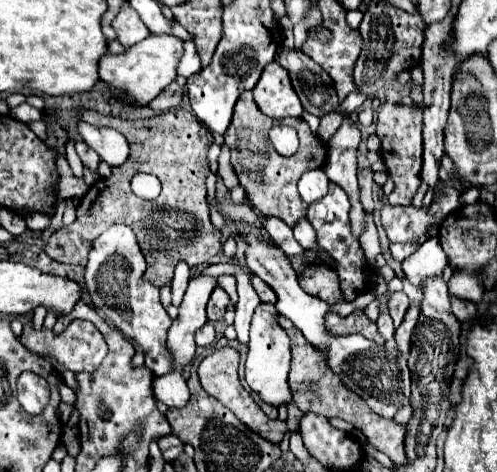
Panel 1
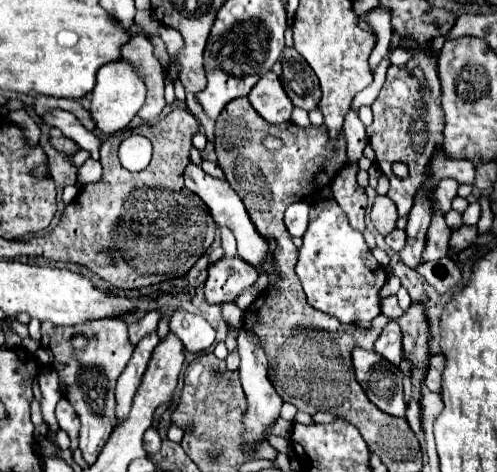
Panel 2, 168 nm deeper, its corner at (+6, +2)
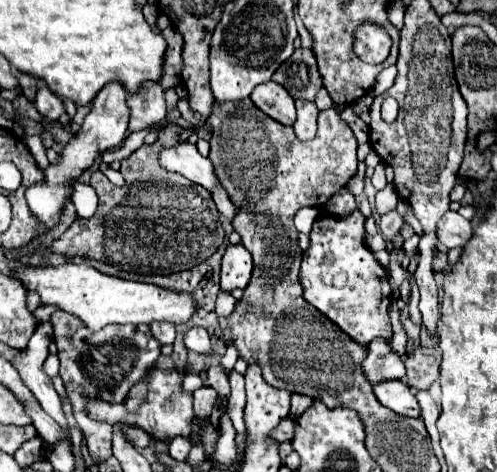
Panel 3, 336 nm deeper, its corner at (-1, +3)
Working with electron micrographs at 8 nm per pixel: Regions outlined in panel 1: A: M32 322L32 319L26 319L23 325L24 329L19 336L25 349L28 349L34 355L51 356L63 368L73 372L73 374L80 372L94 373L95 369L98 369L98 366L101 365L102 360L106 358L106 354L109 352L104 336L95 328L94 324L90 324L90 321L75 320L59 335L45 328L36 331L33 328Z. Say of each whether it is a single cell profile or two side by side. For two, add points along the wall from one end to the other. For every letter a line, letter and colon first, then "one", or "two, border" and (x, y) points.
A: one

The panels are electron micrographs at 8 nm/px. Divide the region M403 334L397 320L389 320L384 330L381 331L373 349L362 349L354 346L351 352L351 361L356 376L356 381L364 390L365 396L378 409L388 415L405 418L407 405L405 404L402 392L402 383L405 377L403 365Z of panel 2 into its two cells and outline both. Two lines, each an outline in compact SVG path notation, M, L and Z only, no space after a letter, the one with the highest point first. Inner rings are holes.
M389 320L377 341L374 342L373 349L377 351L381 358L386 359L393 365L403 365L403 334L401 334L397 320Z
M354 346L351 361L356 381L365 396L388 415L405 418L407 405L402 392L405 369L381 358L374 349Z

